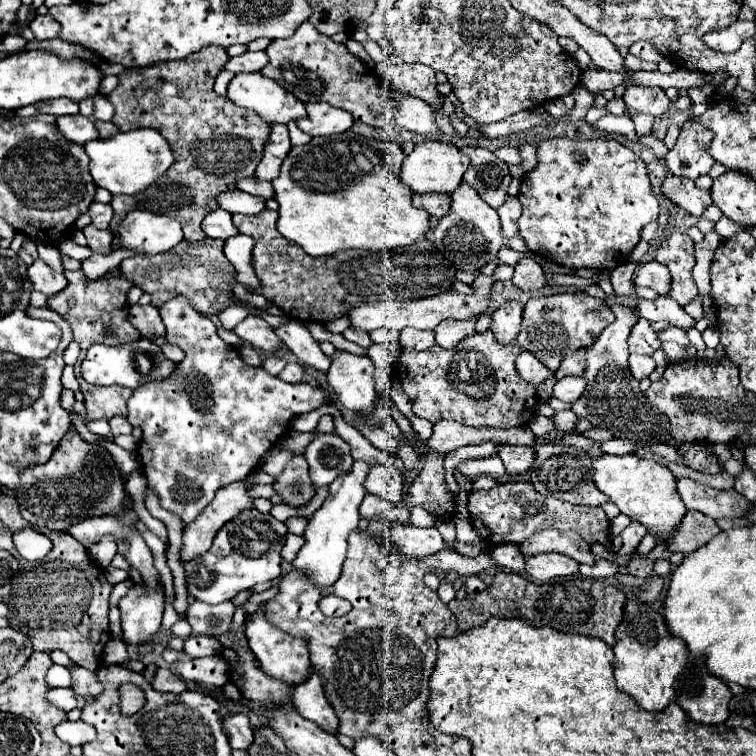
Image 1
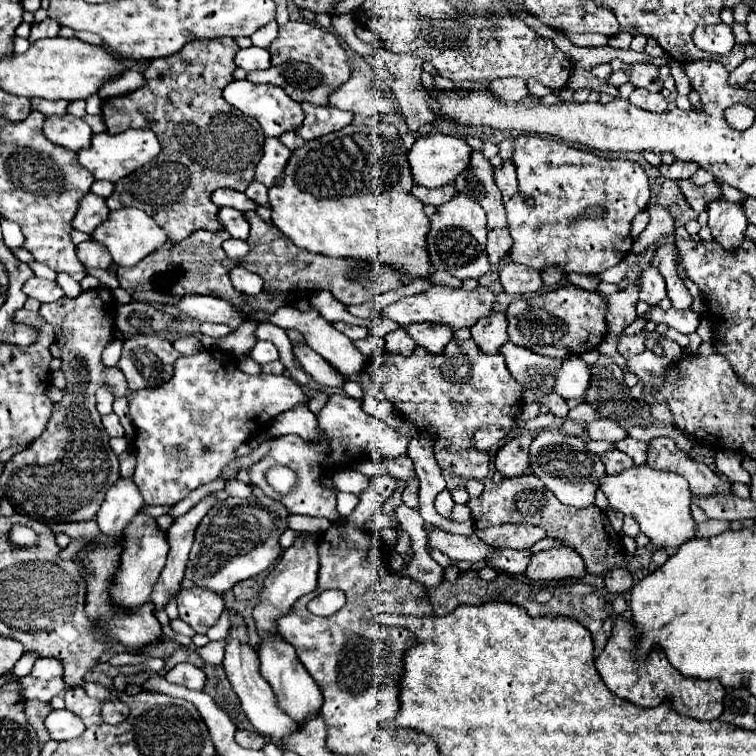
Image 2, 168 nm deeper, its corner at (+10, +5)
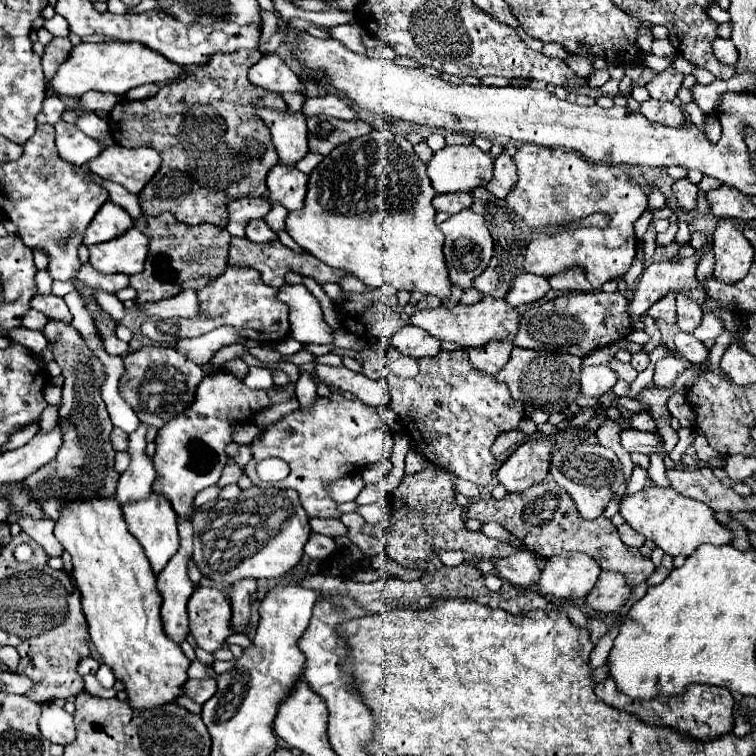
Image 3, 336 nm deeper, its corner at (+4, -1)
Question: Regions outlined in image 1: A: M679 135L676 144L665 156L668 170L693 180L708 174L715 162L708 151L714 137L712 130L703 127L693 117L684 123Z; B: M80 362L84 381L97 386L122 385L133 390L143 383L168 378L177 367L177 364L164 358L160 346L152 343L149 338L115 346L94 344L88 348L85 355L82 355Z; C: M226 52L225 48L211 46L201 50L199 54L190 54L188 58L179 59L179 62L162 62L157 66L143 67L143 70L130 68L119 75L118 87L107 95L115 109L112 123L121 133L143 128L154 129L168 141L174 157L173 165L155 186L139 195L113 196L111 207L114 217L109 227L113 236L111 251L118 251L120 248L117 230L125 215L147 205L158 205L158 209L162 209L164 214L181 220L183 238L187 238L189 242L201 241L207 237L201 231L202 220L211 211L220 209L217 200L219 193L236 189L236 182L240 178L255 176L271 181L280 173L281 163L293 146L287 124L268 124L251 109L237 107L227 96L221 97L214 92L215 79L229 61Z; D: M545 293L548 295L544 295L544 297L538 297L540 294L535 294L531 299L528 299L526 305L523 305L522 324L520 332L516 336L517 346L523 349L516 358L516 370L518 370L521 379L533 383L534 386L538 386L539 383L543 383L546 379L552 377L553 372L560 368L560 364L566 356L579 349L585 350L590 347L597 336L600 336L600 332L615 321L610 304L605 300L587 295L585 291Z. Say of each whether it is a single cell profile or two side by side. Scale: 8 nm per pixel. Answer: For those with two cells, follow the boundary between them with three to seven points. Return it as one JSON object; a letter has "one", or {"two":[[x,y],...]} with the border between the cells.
{"A":"one","B":"one","C":{"two":[[270,124],[268,136],[263,143],[262,153],[254,169],[255,175]]},"D":{"two":[[523,350],[531,352],[553,371]]}}

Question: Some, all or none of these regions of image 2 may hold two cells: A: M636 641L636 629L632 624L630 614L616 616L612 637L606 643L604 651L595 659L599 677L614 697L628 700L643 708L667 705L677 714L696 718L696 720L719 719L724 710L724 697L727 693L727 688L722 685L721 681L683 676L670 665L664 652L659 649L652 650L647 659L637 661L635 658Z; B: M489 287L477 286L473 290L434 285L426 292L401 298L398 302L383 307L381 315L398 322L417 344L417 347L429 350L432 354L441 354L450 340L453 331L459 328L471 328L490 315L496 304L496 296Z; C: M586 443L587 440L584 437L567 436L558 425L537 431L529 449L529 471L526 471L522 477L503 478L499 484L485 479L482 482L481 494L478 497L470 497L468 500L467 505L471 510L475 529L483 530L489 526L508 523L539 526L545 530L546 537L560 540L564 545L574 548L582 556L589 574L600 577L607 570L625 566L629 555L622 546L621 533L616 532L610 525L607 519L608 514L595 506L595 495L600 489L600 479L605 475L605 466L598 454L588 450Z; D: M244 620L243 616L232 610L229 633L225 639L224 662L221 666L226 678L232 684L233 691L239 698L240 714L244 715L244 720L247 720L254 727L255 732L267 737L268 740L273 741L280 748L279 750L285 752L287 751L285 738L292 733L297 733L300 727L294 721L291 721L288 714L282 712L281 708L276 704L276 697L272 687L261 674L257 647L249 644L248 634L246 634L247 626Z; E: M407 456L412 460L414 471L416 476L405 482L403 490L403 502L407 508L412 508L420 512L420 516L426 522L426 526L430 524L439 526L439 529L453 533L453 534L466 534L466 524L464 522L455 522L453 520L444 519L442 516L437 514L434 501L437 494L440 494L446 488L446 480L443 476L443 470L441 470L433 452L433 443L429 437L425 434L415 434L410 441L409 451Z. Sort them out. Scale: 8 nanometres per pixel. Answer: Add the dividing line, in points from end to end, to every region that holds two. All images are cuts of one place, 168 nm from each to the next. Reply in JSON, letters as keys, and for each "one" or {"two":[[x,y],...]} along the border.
{"A":"one","B":{"two":[[404,327],[415,322],[429,321],[436,324],[444,324],[453,330]]},"C":{"two":[[529,471],[538,477],[567,505],[574,507],[594,505]]},"D":"one","E":{"two":[[416,476],[419,481],[417,510]]}}

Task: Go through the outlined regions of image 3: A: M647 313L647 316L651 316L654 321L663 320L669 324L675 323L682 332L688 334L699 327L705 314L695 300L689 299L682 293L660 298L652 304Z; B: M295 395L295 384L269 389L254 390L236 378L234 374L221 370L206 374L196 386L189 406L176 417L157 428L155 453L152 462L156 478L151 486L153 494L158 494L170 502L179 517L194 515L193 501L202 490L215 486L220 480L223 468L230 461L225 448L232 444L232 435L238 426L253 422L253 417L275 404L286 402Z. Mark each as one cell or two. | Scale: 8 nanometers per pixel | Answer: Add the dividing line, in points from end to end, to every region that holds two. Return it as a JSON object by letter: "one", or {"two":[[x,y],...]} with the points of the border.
{"A":{"two":[[675,294],[675,309],[675,323]]},"B":"one"}

